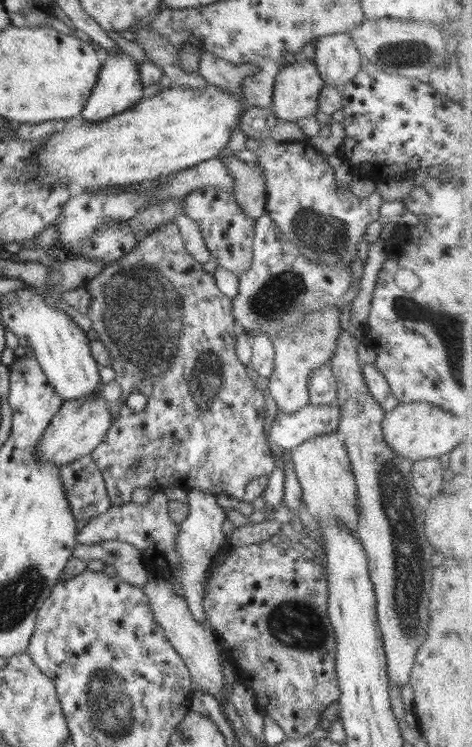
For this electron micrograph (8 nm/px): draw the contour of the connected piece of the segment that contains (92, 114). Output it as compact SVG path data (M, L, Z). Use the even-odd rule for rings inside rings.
M124 52L113 56L102 53L102 59L104 61L98 72L98 80L81 112L83 120L86 120L88 124L106 120L114 114L120 114L143 98L144 86L140 80L140 74L138 74L138 63L132 61Z

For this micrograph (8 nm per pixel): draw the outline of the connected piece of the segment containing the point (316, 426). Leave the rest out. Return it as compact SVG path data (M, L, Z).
M337 402L332 405L308 404L298 412L278 412L270 430L268 440L283 450L291 451L302 442L338 429L340 409Z

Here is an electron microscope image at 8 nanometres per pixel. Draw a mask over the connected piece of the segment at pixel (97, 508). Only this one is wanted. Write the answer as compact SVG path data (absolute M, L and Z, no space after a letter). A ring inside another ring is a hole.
M90 454L60 467L60 479L78 528L112 506L104 477Z

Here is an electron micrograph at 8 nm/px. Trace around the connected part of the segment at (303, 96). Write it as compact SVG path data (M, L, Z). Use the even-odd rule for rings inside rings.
M298 56L294 63L288 64L276 75L274 82L273 110L274 114L284 122L294 122L300 118L310 118L318 114L318 96L325 86L316 64L312 60L304 60Z

